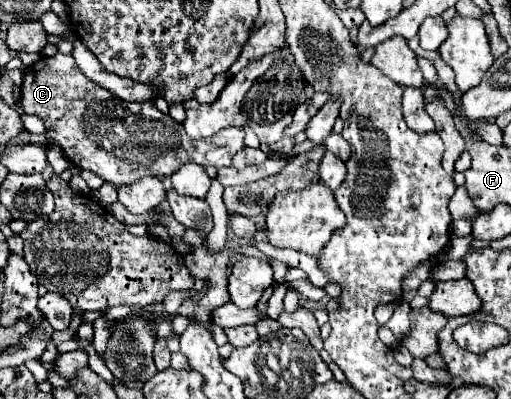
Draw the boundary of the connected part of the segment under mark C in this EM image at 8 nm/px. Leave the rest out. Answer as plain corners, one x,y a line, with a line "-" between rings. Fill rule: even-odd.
62,53
42,57
26,67
22,109
44,121
48,137
62,147
70,163
116,185
138,181
138,177
146,175
166,177
176,173
184,163
228,167
232,163
226,161
232,161
244,147
244,129
238,127
222,129
222,133
204,141
190,139
184,127
174,123
170,115
158,111
154,103
126,103
114,97
110,91
90,81
78,65
74,65
74,57

